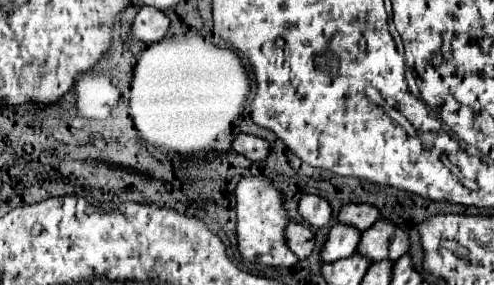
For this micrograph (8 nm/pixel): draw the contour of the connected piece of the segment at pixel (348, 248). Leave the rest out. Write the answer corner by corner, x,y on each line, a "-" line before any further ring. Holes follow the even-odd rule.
336,223
330,229
330,233
326,237
326,243
320,251
320,261
330,263
330,261
338,261
338,259
354,255
358,241
360,241
360,231
358,229
-
328,255
332,255
332,259
328,259

